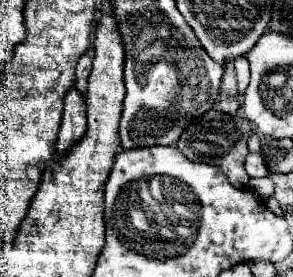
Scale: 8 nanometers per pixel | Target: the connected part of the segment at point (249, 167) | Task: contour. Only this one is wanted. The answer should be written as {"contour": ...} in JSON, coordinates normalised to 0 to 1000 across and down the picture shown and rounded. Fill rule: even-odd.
{"contour":[[[843,556],[843,570],[836,570],[836,621],[843,621],[857,643],[918,635],[918,614],[911,614],[891,556]]]}

